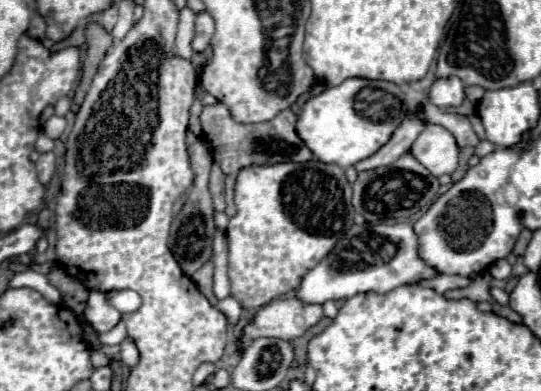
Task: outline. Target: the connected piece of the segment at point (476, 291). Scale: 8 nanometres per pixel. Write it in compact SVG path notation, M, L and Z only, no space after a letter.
M484 272L484 274L476 276L476 278L472 280L470 286L460 288L460 290L450 290L450 292L446 292L444 296L450 298L450 300L462 300L462 298L468 298L468 300L474 300L474 302L482 302L482 300L486 300L486 302L494 304L494 298L490 296L490 288L488 288L488 284L490 284L490 274Z

